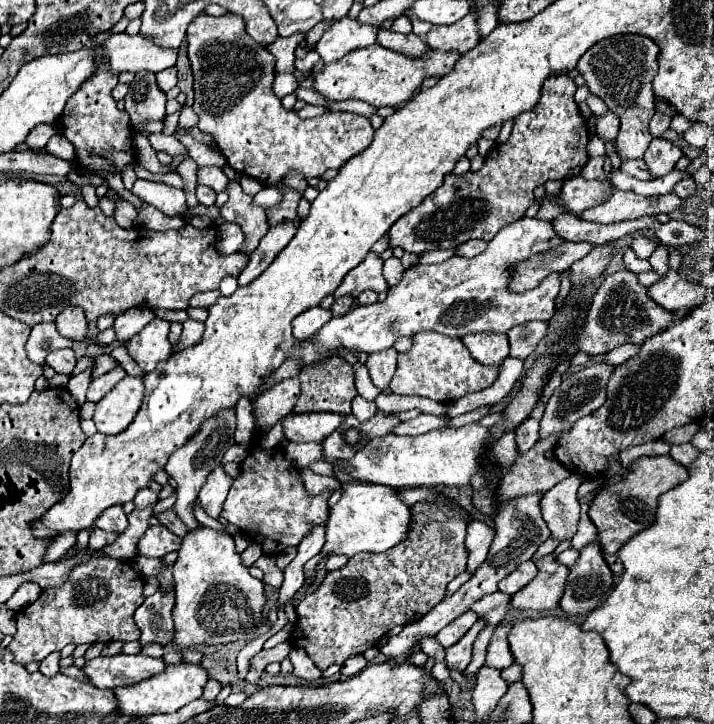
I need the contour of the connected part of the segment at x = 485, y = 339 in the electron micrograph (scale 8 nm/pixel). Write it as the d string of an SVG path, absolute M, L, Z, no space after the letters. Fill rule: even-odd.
M468 334L462 342L480 364L500 366L510 352L506 334Z

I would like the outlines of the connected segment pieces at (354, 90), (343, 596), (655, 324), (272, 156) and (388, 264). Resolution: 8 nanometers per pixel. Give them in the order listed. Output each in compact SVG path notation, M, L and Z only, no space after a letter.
M372 44L368 48L352 50L352 54L336 60L336 62L324 64L322 72L314 74L312 90L322 94L326 100L356 98L356 100L368 102L376 108L380 108L380 106L398 108L414 96L414 92L420 88L424 78L448 74L454 68L458 58L460 58L460 54L456 54L456 52L436 52L436 50L428 50L428 54L424 58L408 58L404 54L382 48L380 44Z
M418 502L412 506L412 516L414 516L412 532L408 540L400 542L398 546L382 554L364 552L364 554L352 556L344 568L328 572L322 584L312 594L306 594L304 600L296 606L298 620L288 642L292 648L304 648L306 654L320 670L326 670L332 664L342 666L344 660L348 660L350 656L364 654L364 650L376 646L378 640L398 624L404 626L420 620L444 598L448 582L452 582L460 572L466 570L466 558L468 558L468 552L464 546L466 524L468 524L466 510L462 508L452 510L442 502L436 502L436 504Z
M618 270L606 276L606 280L596 290L590 304L590 312L586 316L584 332L578 338L576 348L590 356L608 354L610 350L626 342L642 344L648 338L664 332L670 324L672 324L672 314L666 312L656 302L652 302L652 298L648 298L648 288L638 282L638 276L630 270Z
M226 12L224 16L196 16L188 30L188 58L194 74L194 112L200 116L198 128L212 134L226 162L244 176L258 178L262 184L272 186L280 182L288 170L302 170L306 178L322 176L328 168L340 168L352 156L366 150L374 138L374 128L368 118L348 112L326 112L316 118L302 120L294 110L284 110L276 94L272 92L274 80L274 56L254 38L248 36L244 20L236 14Z
M390 258L390 260L384 262L384 278L386 278L386 282L388 282L390 288L396 286L396 282L400 282L402 272L404 272L404 268L402 268L402 264L400 264L398 258Z

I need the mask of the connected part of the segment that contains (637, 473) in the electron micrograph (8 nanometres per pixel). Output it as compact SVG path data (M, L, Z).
M646 456L646 458L638 458L630 464L628 476L624 476L622 480L602 488L596 494L596 498L590 504L588 516L598 530L598 540L600 540L602 552L604 552L604 560L610 566L610 570L614 572L616 578L620 578L622 570L624 570L622 562L618 558L620 546L626 540L630 540L634 534L638 534L640 530L648 528L654 522L660 494L664 494L666 490L682 484L686 478L688 478L686 466L678 464L670 456Z

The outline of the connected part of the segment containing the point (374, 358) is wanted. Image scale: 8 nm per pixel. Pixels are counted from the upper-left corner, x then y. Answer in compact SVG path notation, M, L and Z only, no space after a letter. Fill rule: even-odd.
M390 348L390 350L370 354L366 368L370 370L372 382L384 392L390 386L390 380L392 380L394 370L396 370L396 350Z

